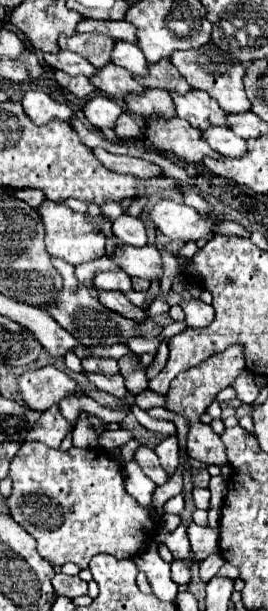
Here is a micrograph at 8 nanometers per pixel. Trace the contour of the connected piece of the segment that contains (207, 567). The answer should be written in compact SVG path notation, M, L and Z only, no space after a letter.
M214 554L214 556L208 556L202 564L200 564L200 578L204 582L208 582L212 576L216 576L216 572L220 570L220 566L224 564L224 558L220 554Z

